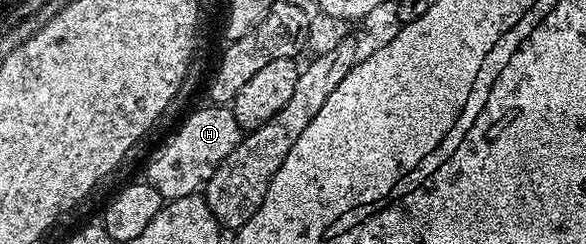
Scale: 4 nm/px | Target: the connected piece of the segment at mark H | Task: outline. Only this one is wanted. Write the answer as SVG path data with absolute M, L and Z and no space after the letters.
M227 104L206 105L207 106L201 107L200 110L193 111L171 135L152 152L151 159L147 162L145 181L153 188L157 188L157 192L164 200L184 198L190 194L202 191L217 168L217 164L221 164L221 160L225 160L225 156L229 156L229 152L233 152L233 148L237 148L241 131L235 119L234 109Z

